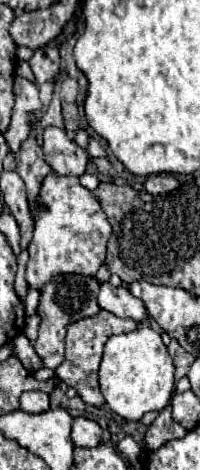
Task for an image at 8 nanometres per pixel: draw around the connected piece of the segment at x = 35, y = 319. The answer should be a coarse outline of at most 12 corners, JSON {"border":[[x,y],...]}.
{"border":[[40,316],[26,320],[24,334],[30,342],[36,340],[40,330]]}

